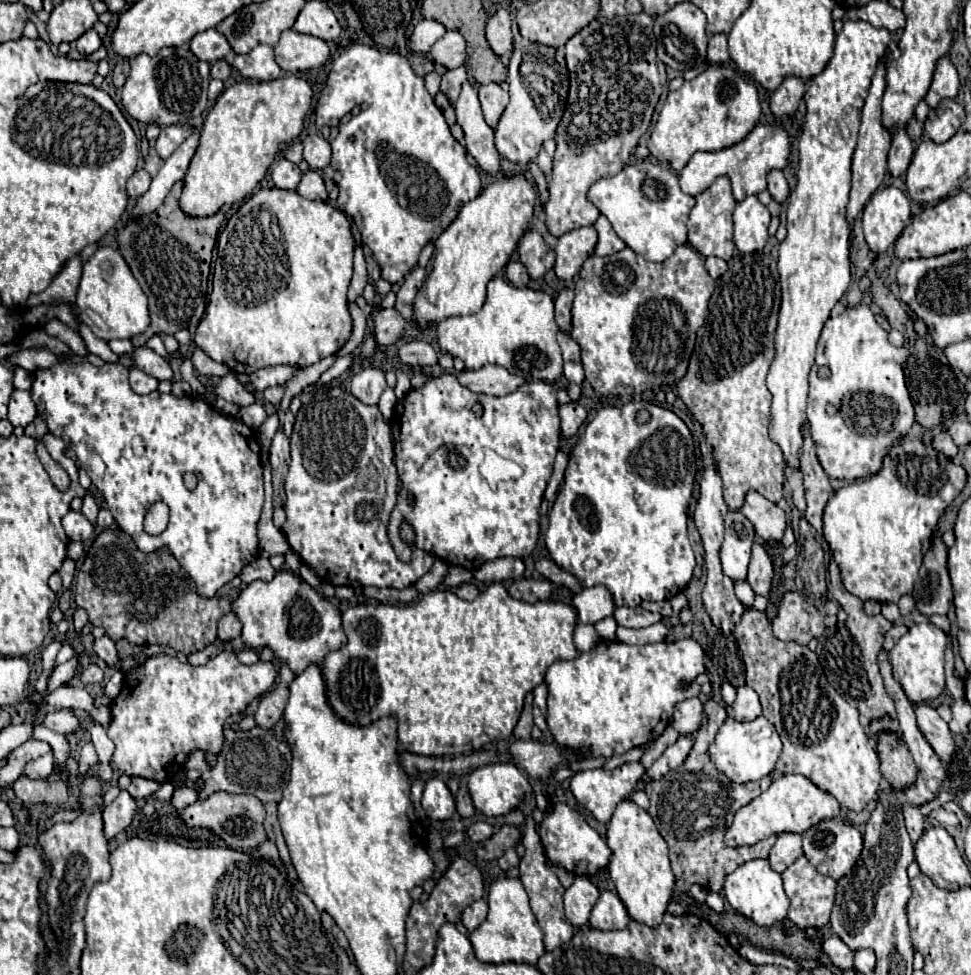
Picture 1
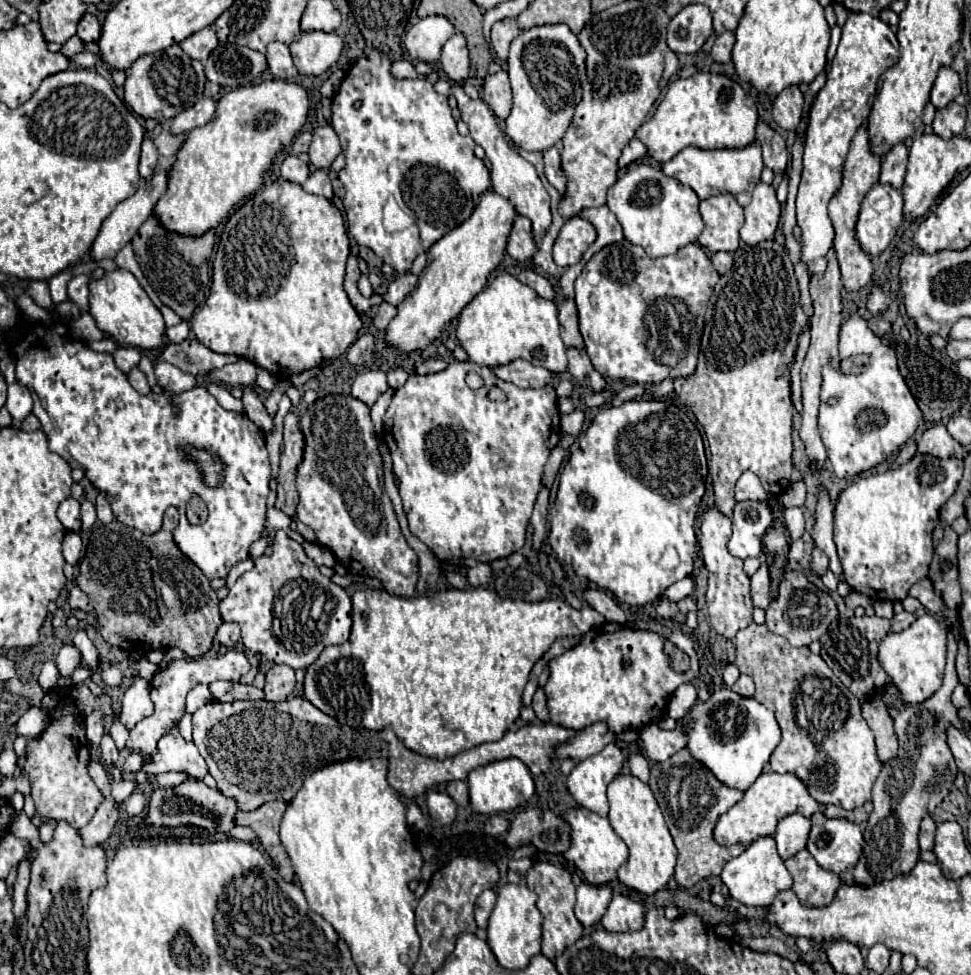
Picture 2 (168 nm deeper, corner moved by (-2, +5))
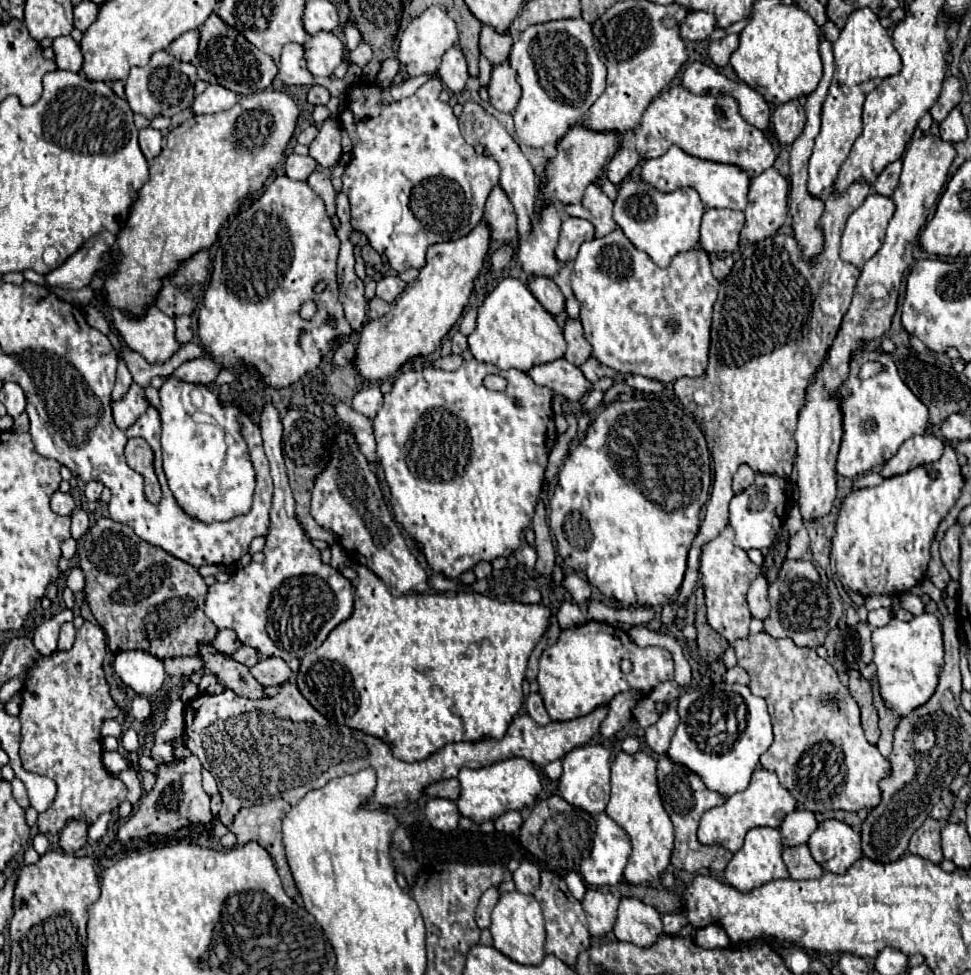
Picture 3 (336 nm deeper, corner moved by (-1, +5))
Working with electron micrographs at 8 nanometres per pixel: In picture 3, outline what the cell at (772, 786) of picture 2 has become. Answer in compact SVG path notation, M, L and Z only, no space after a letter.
M757 767L753 771L751 783L745 791L727 797L723 805L713 807L703 813L703 817L699 821L699 829L697 829L697 839L703 845L721 845L721 847L729 849L731 853L735 853L743 847L743 839L749 829L779 827L783 817L787 813L795 811L795 803L797 801L791 797L791 793L787 793L787 789L783 789L783 785L779 785L779 779L775 777L775 773Z

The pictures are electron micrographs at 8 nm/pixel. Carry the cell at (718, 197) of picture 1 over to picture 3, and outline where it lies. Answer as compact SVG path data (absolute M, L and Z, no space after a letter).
M707 209L701 221L701 249L707 253L733 253L739 245L743 225L743 211Z

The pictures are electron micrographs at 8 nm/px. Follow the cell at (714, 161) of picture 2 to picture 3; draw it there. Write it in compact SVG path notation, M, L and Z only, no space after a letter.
M675 145L665 155L657 157L657 159L647 159L641 167L641 179L647 185L655 187L657 191L665 191L665 193L675 191L675 189L683 189L683 187L693 187L699 193L705 209L729 207L729 209L743 211L747 205L747 191L749 191L747 173L743 173L735 165L723 165L723 163L697 159L693 155L687 155L685 151L681 151Z

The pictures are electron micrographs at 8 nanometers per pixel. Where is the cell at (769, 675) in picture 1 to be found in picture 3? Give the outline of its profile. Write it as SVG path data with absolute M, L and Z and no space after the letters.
M765 631L749 635L745 641L737 639L733 647L737 653L737 663L749 673L749 689L767 701L773 721L775 739L761 755L763 769L773 771L781 785L795 797L797 805L813 813L825 813L833 809L859 811L877 807L881 801L879 781L889 775L891 765L879 753L879 749L865 739L859 707L831 663L821 659L813 649L797 647L791 639L775 639Z

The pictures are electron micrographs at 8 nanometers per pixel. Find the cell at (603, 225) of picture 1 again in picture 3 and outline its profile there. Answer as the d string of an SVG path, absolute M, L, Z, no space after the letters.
M595 183L585 189L585 197L579 205L567 205L565 211L573 217L583 217L591 221L595 225L595 237L605 237L607 233L617 229L617 223L611 219L613 201Z

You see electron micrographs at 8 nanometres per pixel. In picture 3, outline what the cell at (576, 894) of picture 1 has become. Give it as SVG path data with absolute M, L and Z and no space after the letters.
M587 889L583 899L583 909L587 913L587 927L593 937L605 937L611 933L617 919L619 899L609 891Z

